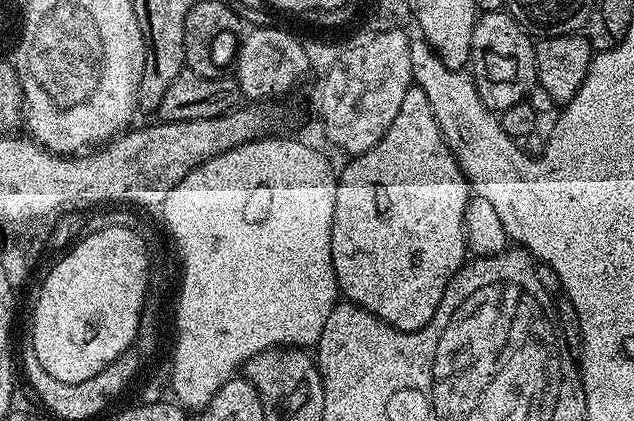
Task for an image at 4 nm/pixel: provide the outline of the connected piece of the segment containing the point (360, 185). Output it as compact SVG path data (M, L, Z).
M416 86L409 88L403 97L403 106L399 106L399 114L395 114L395 122L391 122L391 130L387 130L387 134L383 134L383 138L379 138L379 142L375 142L375 146L371 146L371 150L367 150L361 156L352 157L348 163L349 165L342 172L340 169L337 176L335 214L331 226L331 258L340 295L348 303L356 304L357 307L370 312L372 316L378 316L383 322L387 322L391 327L397 328L401 332L419 330L423 326L427 326L427 322L431 322L451 278L466 263L465 212L469 209L471 199L469 180L458 166L452 150L447 146L447 142L439 130L439 122L435 122L435 114L431 110L431 102L427 102L427 94Z

